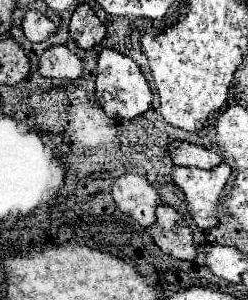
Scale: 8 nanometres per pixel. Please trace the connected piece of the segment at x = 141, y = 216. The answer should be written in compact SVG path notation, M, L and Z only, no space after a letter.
M135 173L117 177L111 187L111 197L119 211L127 213L143 227L149 227L155 221L155 207L161 203L149 181Z

